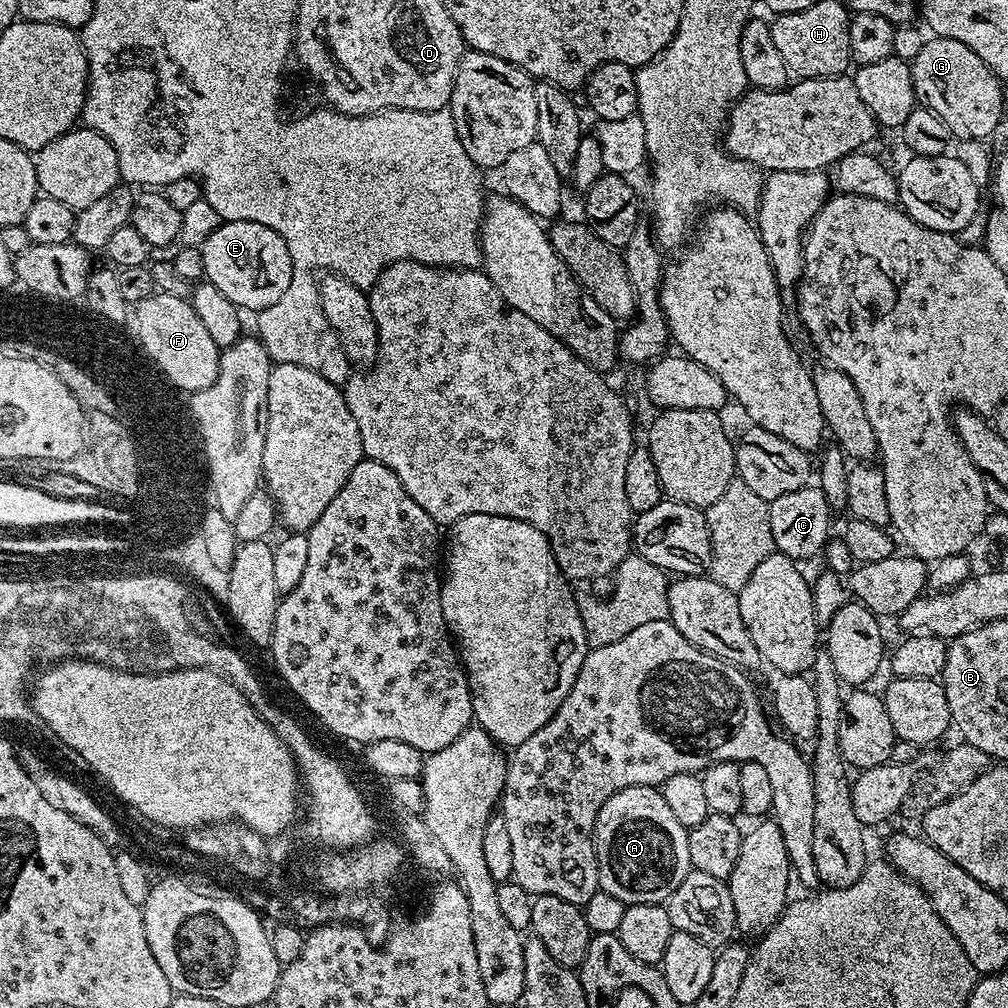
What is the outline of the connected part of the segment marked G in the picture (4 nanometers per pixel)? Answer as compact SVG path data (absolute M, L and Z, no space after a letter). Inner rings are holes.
M941 36L928 38L918 58L910 63L917 101L938 114L956 140L989 139L988 135L1004 116L1002 81L988 69L982 58L978 58L978 54L974 54L974 50L970 50L970 46Z

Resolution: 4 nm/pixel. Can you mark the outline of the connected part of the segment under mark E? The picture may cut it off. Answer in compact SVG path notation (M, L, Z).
M229 220L217 223L217 228L205 238L204 244L199 245L204 267L203 279L207 283L218 286L230 302L234 302L241 310L253 308L259 310L266 306L274 306L282 294L286 294L286 286L292 281L292 259L290 250L286 250L286 242L270 226L262 226L258 222L246 222L245 220Z

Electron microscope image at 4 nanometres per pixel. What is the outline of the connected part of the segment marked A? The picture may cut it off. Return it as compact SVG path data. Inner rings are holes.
M650 784L618 790L600 807L596 815L594 847L600 879L599 891L614 894L614 898L618 898L626 906L664 904L670 898L670 894L674 894L674 890L682 886L682 878L686 878L686 874L693 871L690 862L688 829L682 826L682 822L678 822L678 818L674 818L663 791Z

